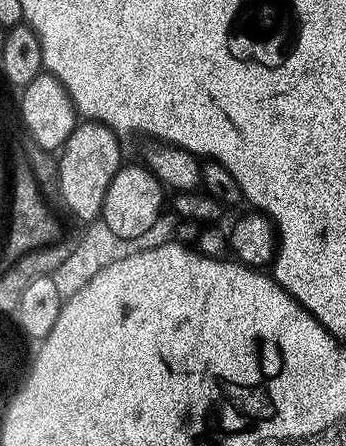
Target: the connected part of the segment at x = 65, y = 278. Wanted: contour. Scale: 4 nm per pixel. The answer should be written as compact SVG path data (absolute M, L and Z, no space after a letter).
M163 212L156 222L147 228L147 231L133 238L116 236L115 232L112 232L111 228L107 227L105 220L102 218L88 223L83 236L78 237L75 253L71 254L67 261L51 275L55 280L55 288L58 289L62 299L69 299L77 294L97 272L107 268L116 260L123 260L123 258L135 255L135 253L170 243L176 237L177 227L180 223L180 219L176 214Z

